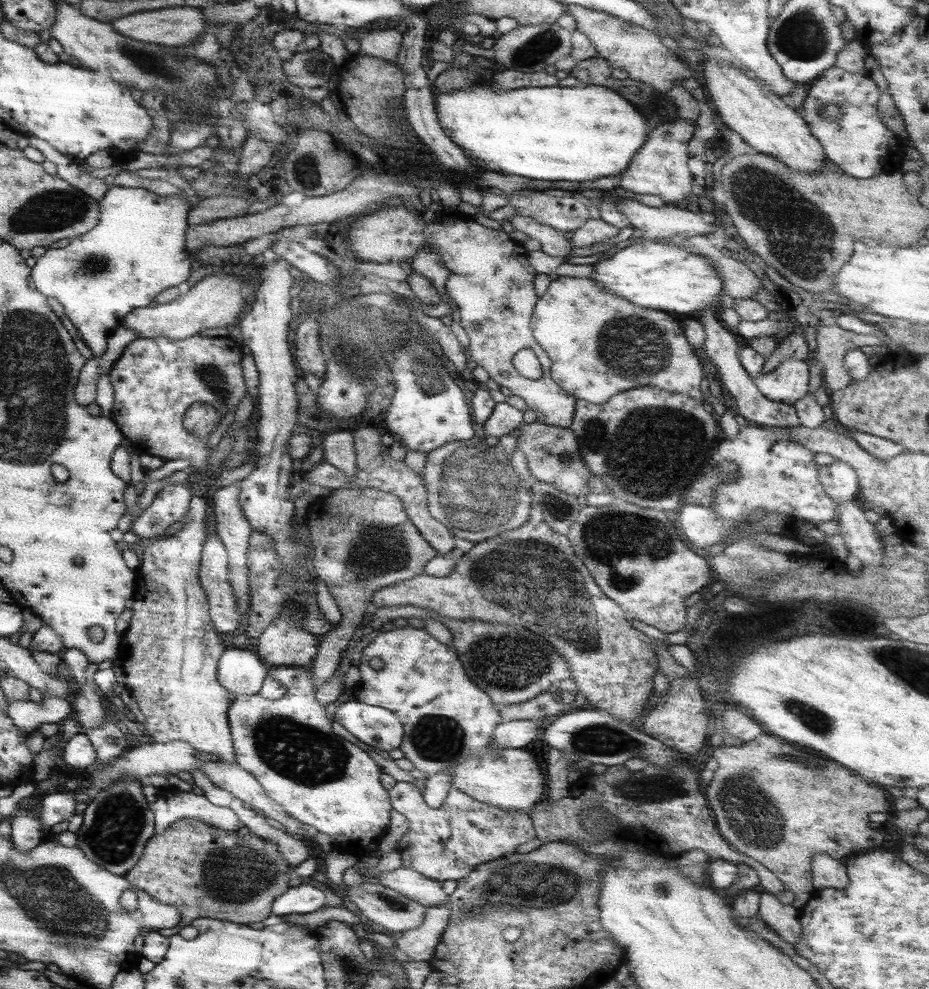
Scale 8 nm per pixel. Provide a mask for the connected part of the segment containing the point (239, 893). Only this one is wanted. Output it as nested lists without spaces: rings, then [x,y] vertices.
[[[182,818],[145,843],[139,860],[124,877],[134,890],[142,890],[159,904],[168,904],[179,911],[180,919],[175,926],[157,929],[157,933],[170,937],[201,914],[215,914],[211,918],[242,925],[251,920],[261,922],[269,916],[272,902],[289,888],[287,880],[292,873],[276,844],[250,833],[239,837],[236,831],[225,832]]]

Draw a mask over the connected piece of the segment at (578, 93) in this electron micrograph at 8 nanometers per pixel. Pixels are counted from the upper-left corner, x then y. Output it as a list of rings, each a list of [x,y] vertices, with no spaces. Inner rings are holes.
[[[486,83],[482,84],[472,84],[468,88],[462,88],[461,90],[454,90],[453,92],[447,93],[435,93],[434,97],[434,109],[435,116],[437,116],[437,124],[439,124],[439,128],[443,130],[443,134],[447,135],[461,150],[465,150],[467,154],[471,154],[471,156],[475,156],[483,166],[489,166],[491,170],[501,170],[501,172],[505,172],[505,174],[515,174],[515,176],[523,176],[523,178],[535,178],[535,180],[571,180],[571,182],[583,182],[583,180],[595,180],[601,177],[615,177],[615,174],[619,174],[621,170],[625,170],[627,168],[627,164],[629,164],[629,160],[631,160],[631,156],[635,154],[644,145],[645,139],[647,137],[647,124],[645,124],[645,118],[643,118],[643,114],[639,114],[637,112],[637,108],[635,108],[635,112],[633,112],[633,106],[625,100],[625,98],[621,98],[621,96],[617,96],[615,92],[611,92],[611,90],[607,90],[607,88],[603,88],[603,86],[593,86],[593,85],[585,85],[585,86],[575,86],[575,87],[560,87],[559,84],[551,87],[537,87],[537,88],[514,88],[513,90],[500,90],[499,92],[495,92],[491,90]]]

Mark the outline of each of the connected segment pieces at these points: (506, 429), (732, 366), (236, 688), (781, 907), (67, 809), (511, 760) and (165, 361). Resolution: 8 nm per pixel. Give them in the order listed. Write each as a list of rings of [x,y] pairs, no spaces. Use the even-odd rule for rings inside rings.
[[[495,403],[489,418],[481,425],[485,437],[499,438],[509,434],[514,434],[514,431],[523,422],[522,412],[507,405],[507,403]]]
[[[711,308],[702,310],[695,318],[702,324],[702,330],[705,333],[702,347],[705,350],[707,358],[711,360],[711,364],[715,366],[715,378],[718,378],[719,382],[721,382],[720,386],[725,388],[727,394],[733,398],[735,408],[737,408],[737,414],[743,416],[749,424],[755,424],[761,427],[797,427],[799,421],[792,405],[767,400],[767,397],[764,397],[754,385],[754,378],[750,374],[747,374],[741,366],[738,357],[737,342],[735,341],[732,329],[727,330],[726,326],[715,319]]]
[[[243,650],[223,651],[217,661],[217,682],[235,697],[253,696],[265,680],[268,665],[254,653]]]
[[[766,891],[758,895],[758,911],[755,915],[793,947],[800,938],[798,911],[794,906],[782,904]]]
[[[61,791],[38,797],[37,813],[43,827],[49,828],[57,822],[68,820],[75,810],[72,792]]]
[[[405,626],[382,633],[379,632],[378,635],[371,639],[368,644],[362,648],[360,656],[360,662],[358,662],[357,666],[360,680],[355,688],[357,701],[369,706],[377,706],[390,710],[395,716],[397,716],[403,729],[403,739],[401,739],[401,745],[399,745],[398,749],[403,752],[403,756],[413,764],[415,770],[419,770],[419,772],[423,772],[423,774],[425,774],[425,779],[433,776],[436,772],[447,771],[450,774],[450,788],[456,788],[457,790],[464,792],[467,796],[473,798],[473,800],[477,800],[477,802],[485,803],[504,811],[508,810],[509,812],[526,812],[529,814],[530,810],[539,801],[543,800],[545,797],[545,792],[543,790],[545,790],[546,780],[543,779],[541,770],[538,770],[535,758],[533,758],[529,752],[521,749],[493,749],[493,745],[491,745],[491,742],[493,742],[491,741],[491,738],[493,738],[492,732],[500,722],[497,707],[491,702],[491,699],[487,694],[485,694],[485,691],[477,688],[477,685],[473,684],[472,680],[469,680],[468,675],[465,674],[464,667],[457,658],[454,648],[450,644],[439,643],[424,629]],[[371,658],[379,658],[379,660],[381,660],[381,668],[379,668],[379,670],[374,670],[367,665],[367,661],[371,660]]]
[[[186,336],[180,339],[169,337],[145,337],[132,340],[108,370],[108,379],[113,389],[113,406],[108,416],[116,428],[139,455],[151,454],[162,460],[187,460],[195,472],[205,473],[208,450],[203,440],[197,440],[182,425],[184,412],[193,403],[212,406],[220,418],[233,411],[246,393],[239,362],[244,354],[242,345],[229,336]]]

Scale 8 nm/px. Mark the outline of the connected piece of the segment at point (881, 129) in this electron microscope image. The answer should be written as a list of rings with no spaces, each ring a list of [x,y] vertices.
[[[833,66],[806,86],[801,116],[810,134],[819,141],[828,161],[831,160],[843,173],[856,179],[868,179],[881,172],[895,172],[893,168],[899,166],[899,140],[881,122],[876,107],[880,92],[868,76],[849,73]]]

